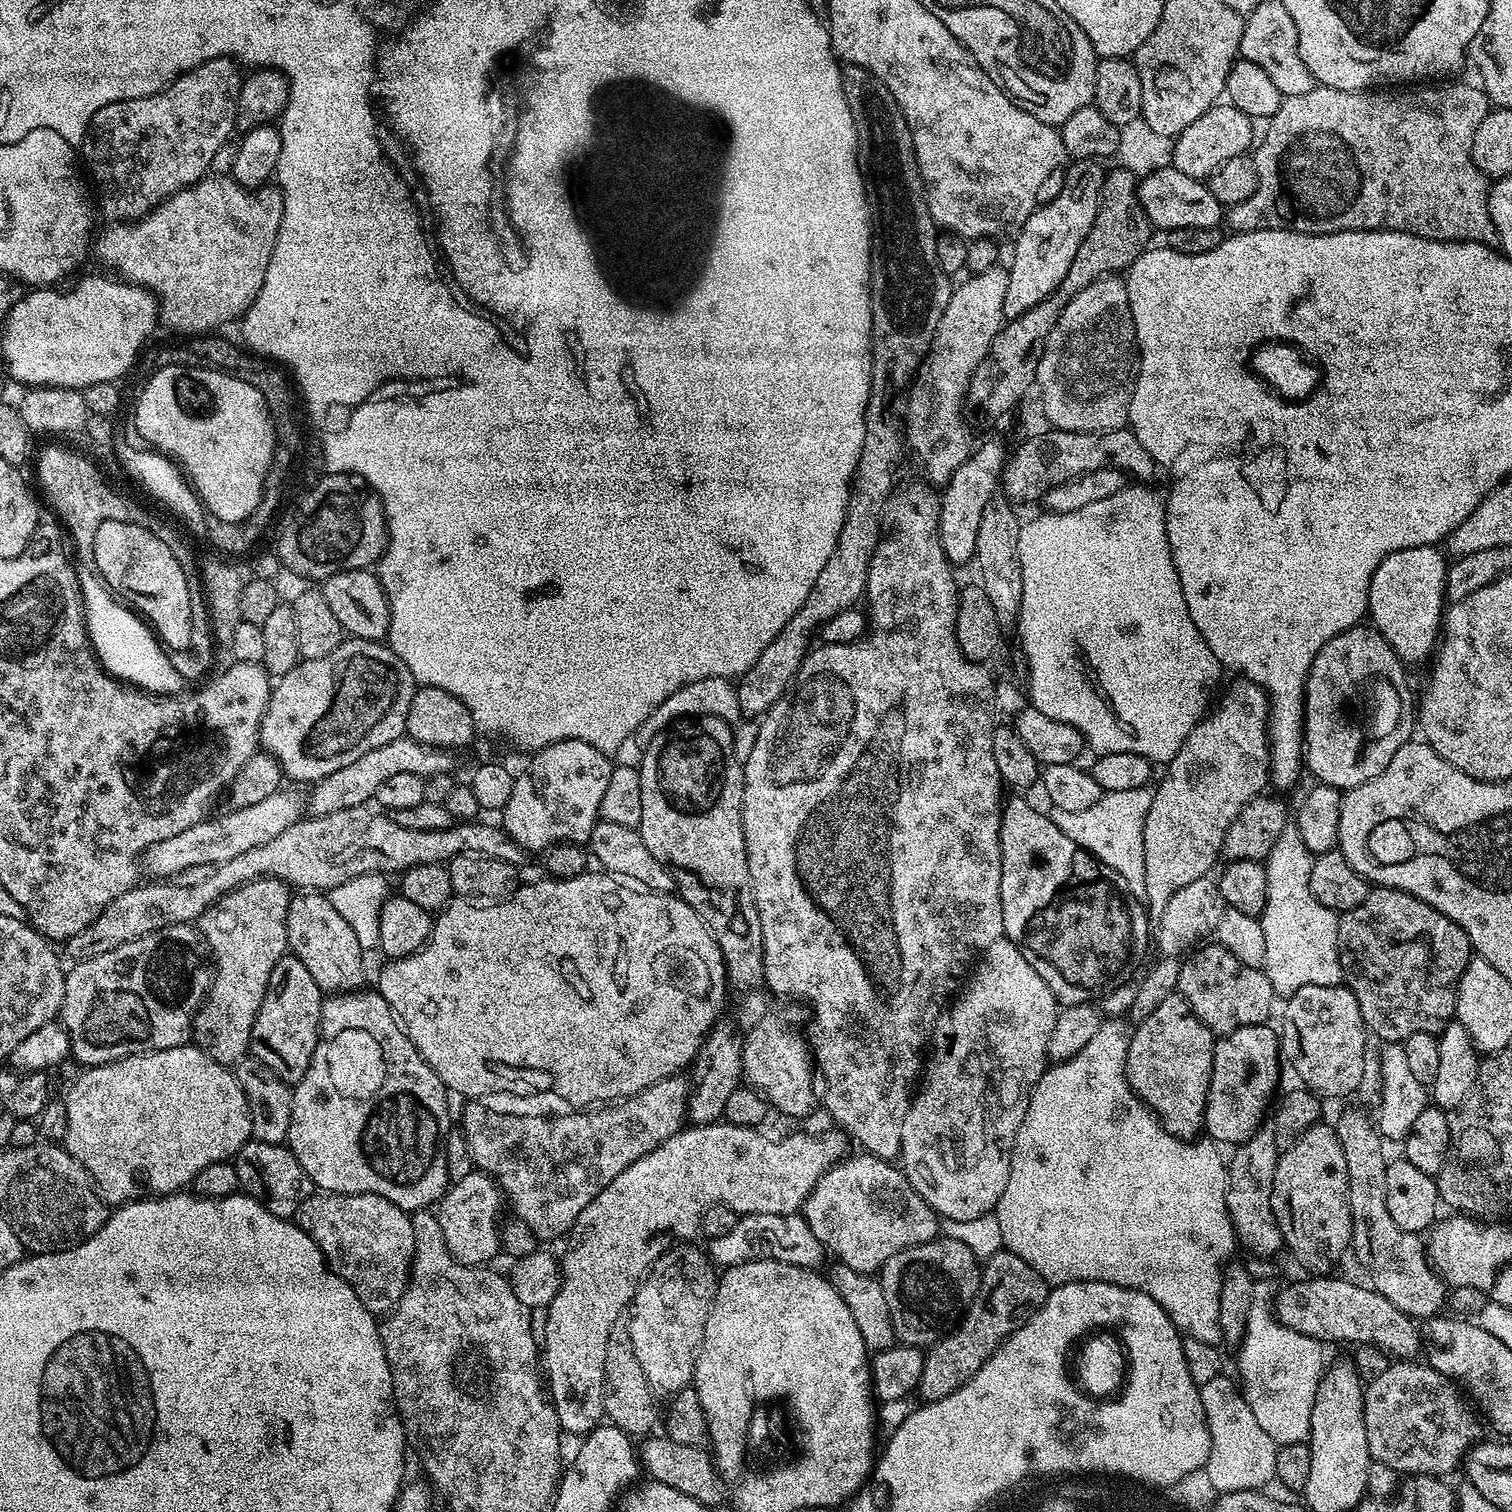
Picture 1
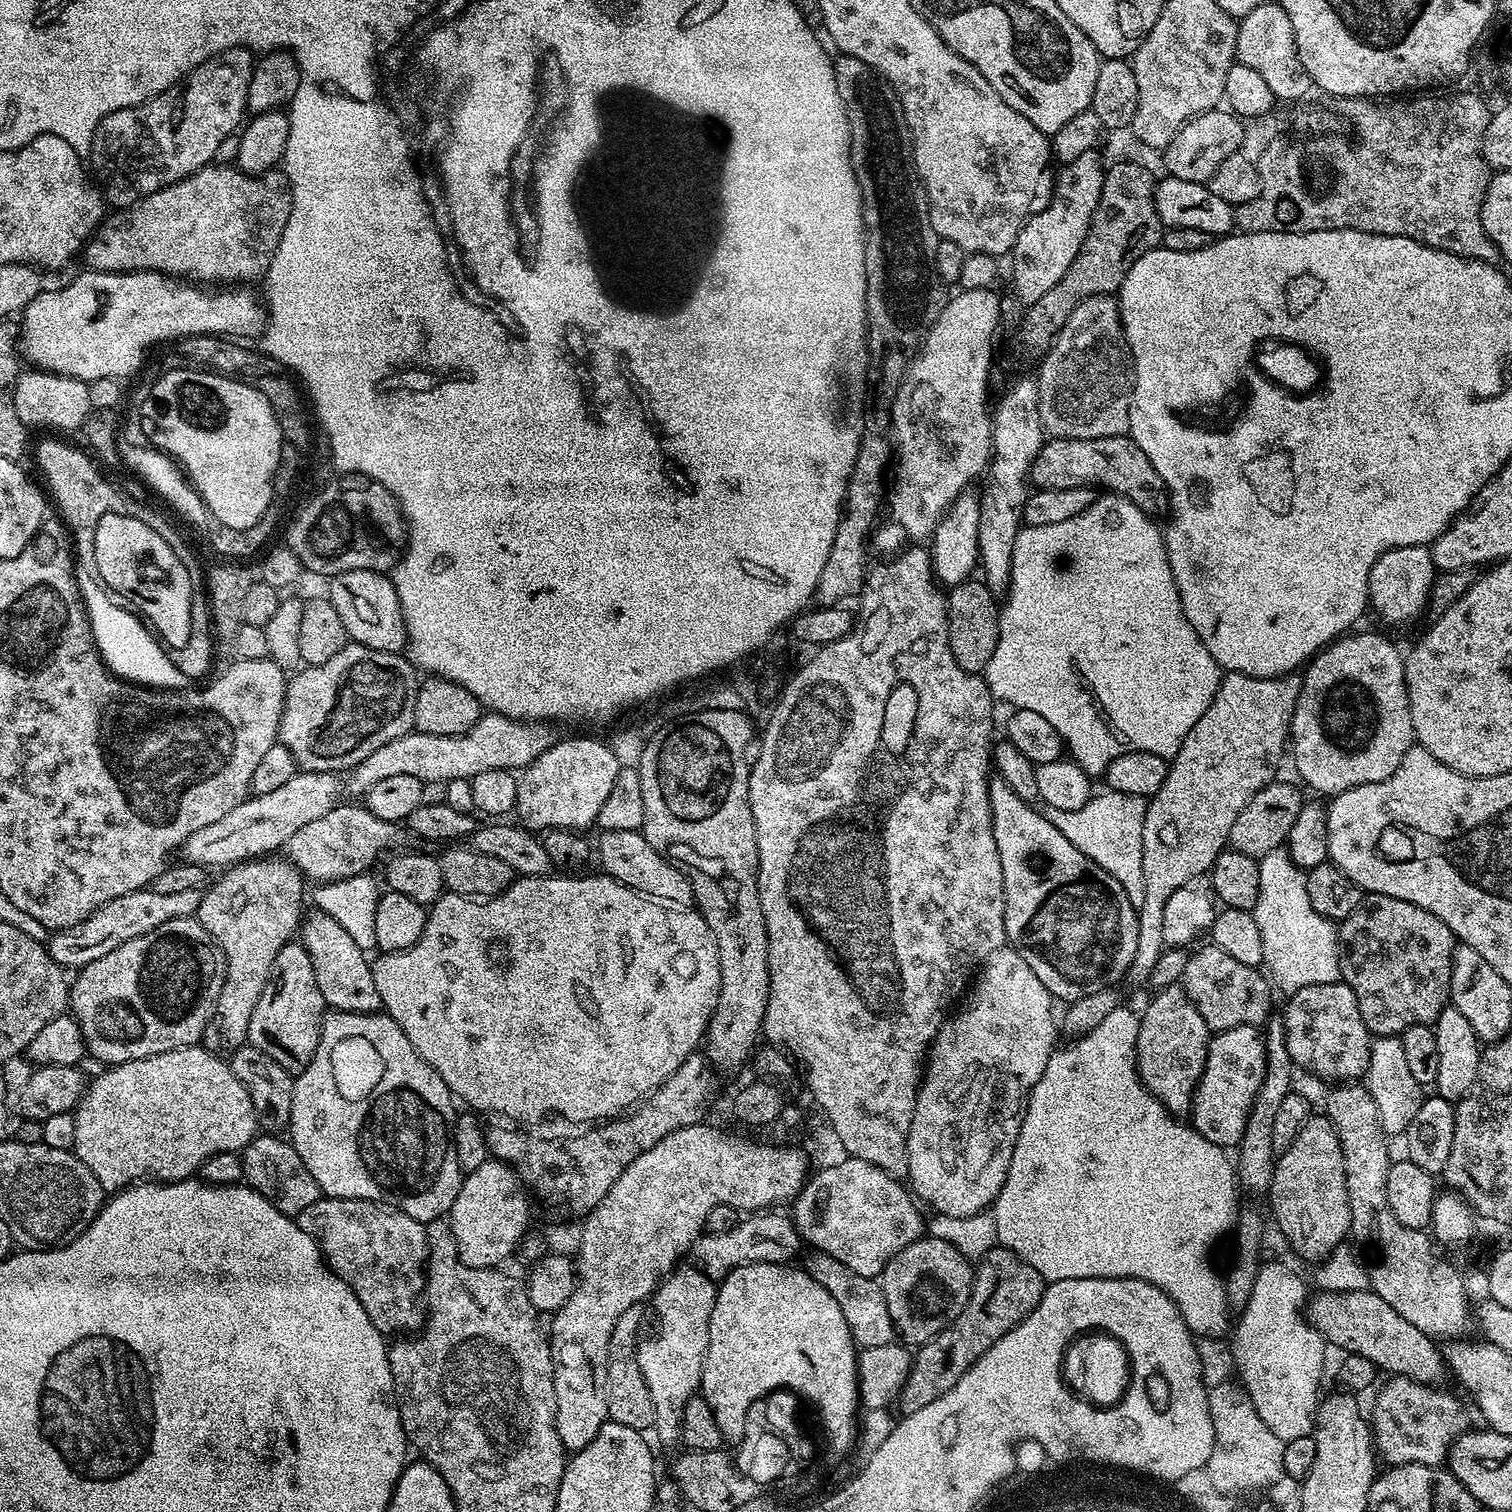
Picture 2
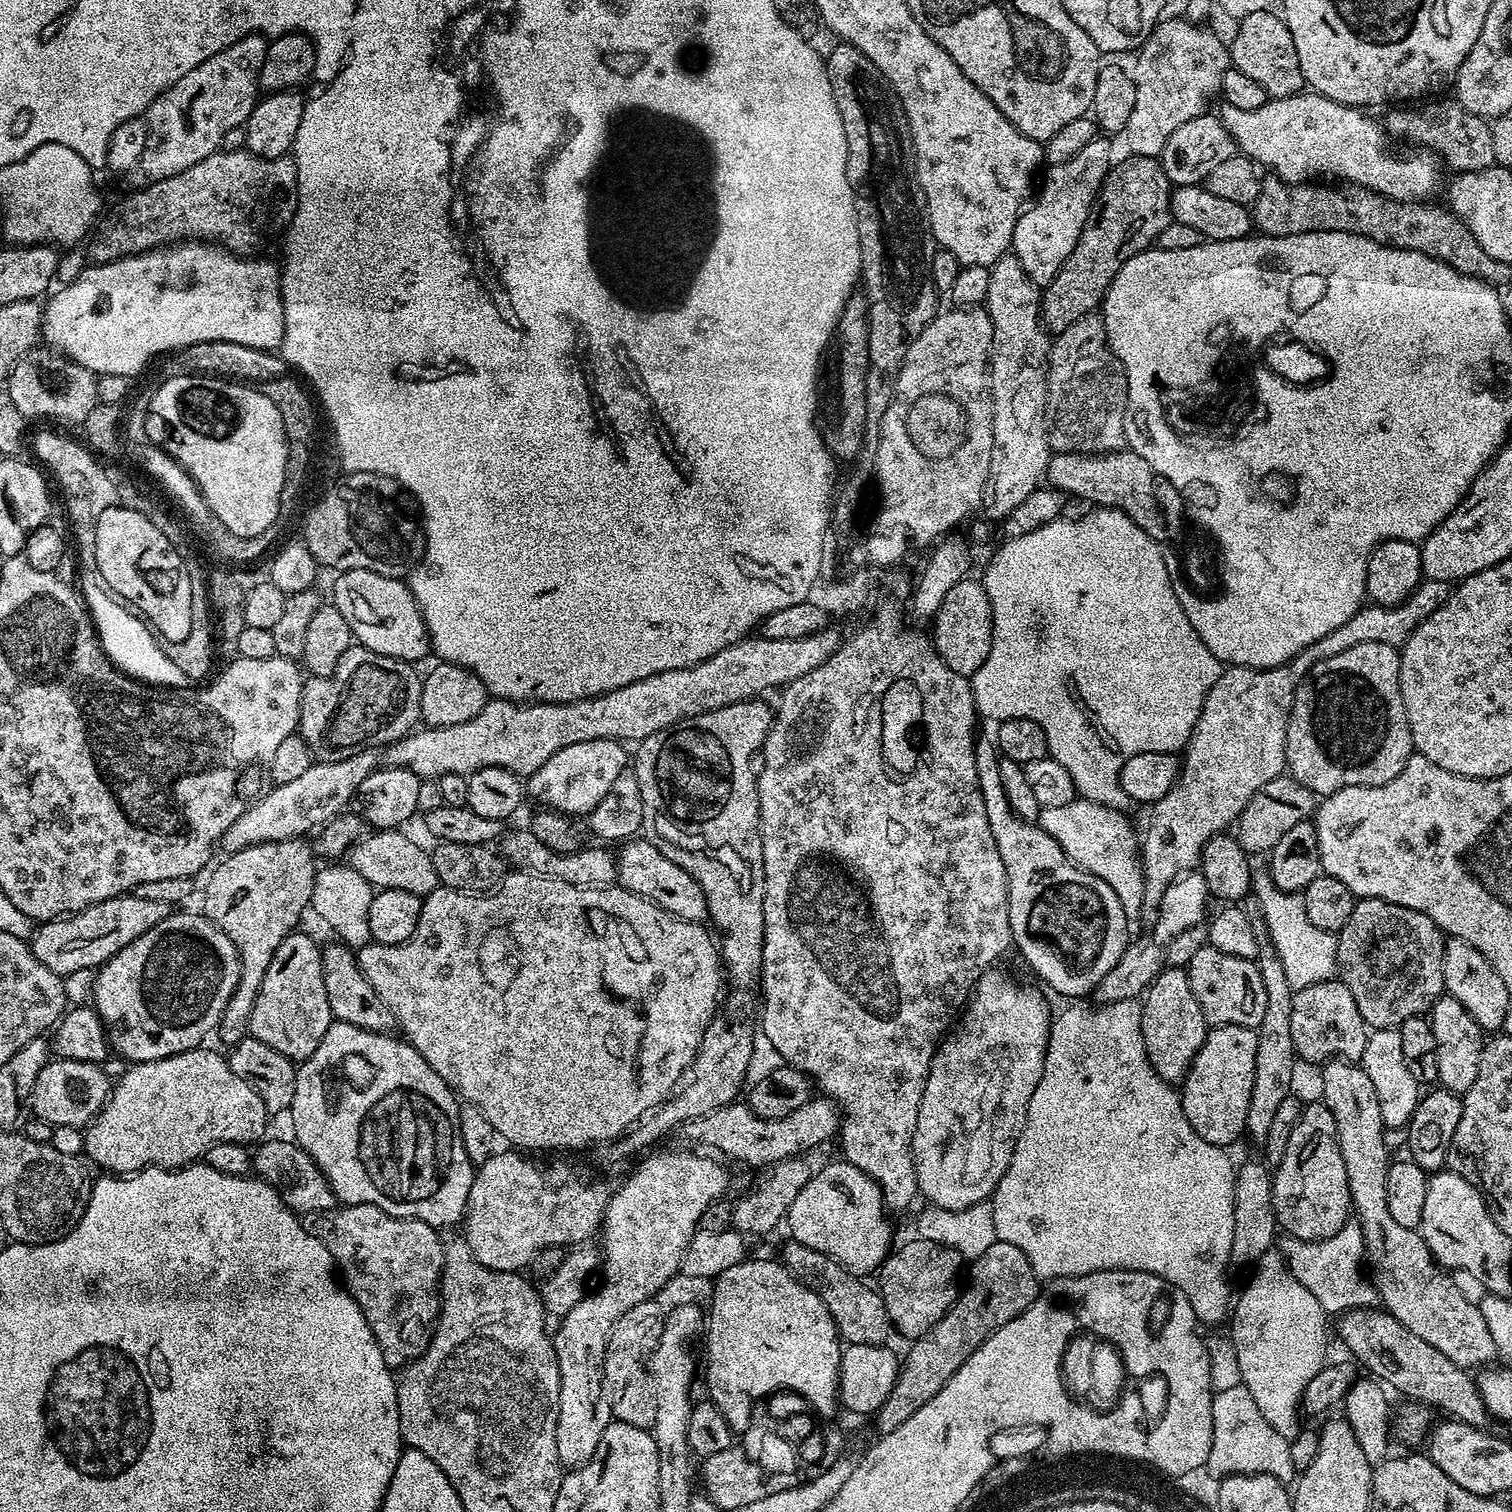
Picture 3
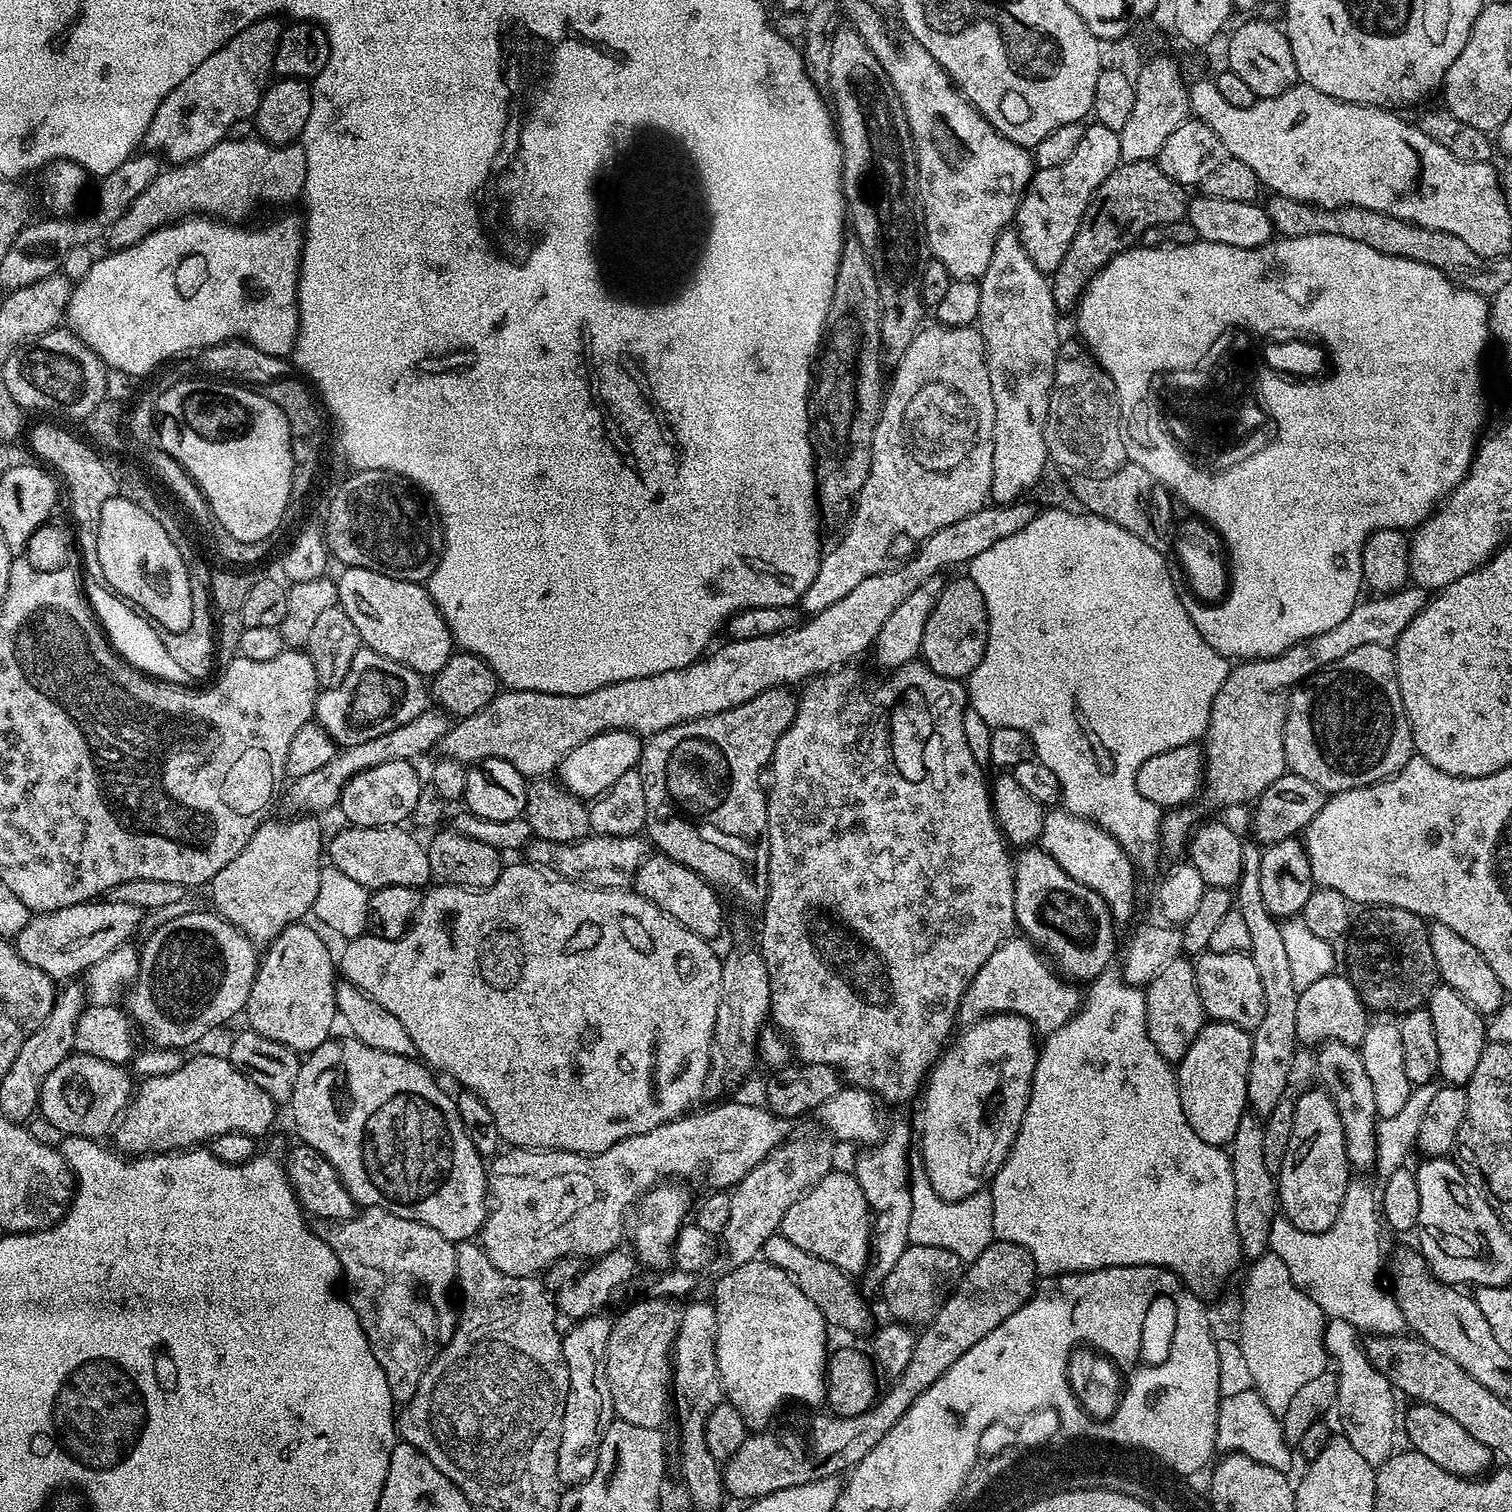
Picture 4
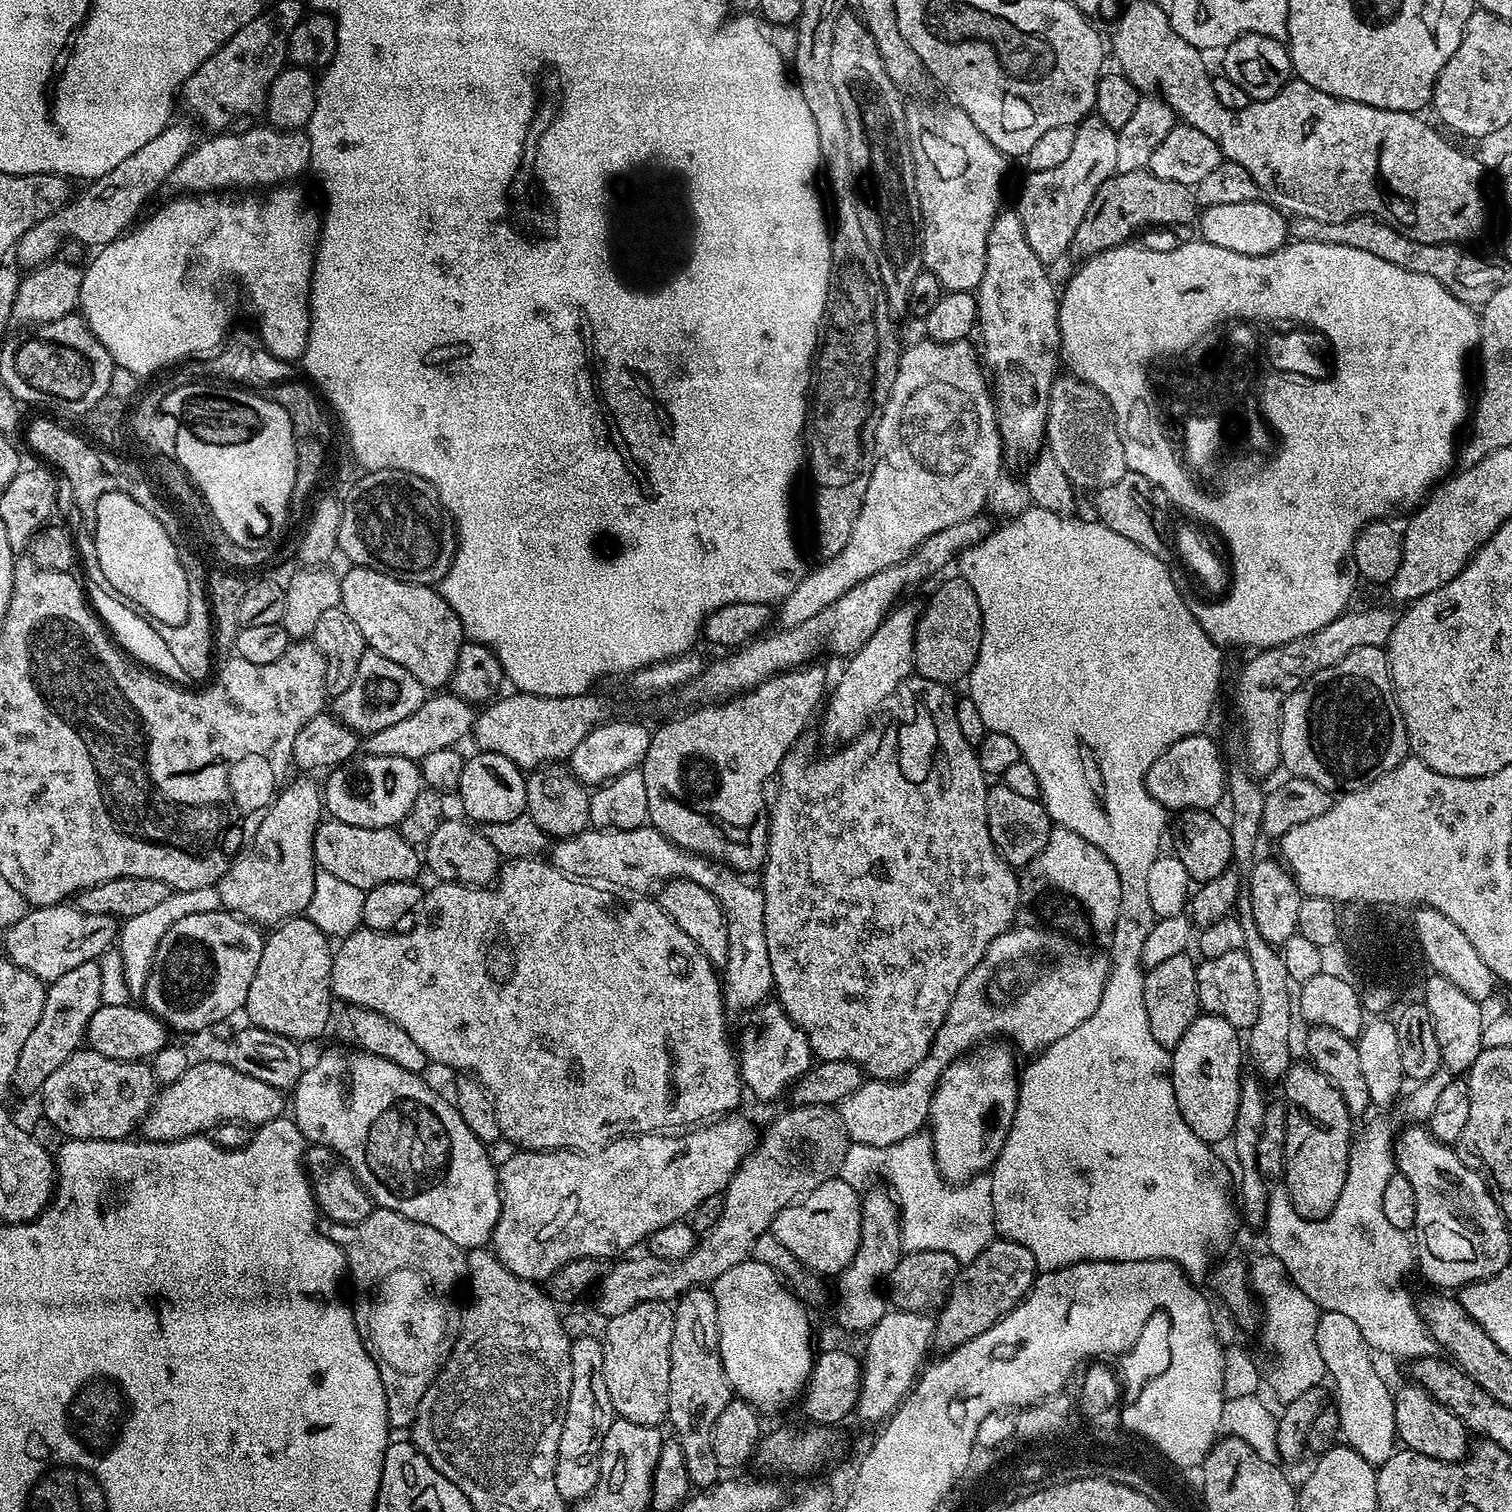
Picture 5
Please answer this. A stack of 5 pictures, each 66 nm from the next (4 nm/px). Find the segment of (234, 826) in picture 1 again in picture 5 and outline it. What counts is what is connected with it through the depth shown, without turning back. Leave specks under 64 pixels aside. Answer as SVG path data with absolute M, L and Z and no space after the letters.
M444 694L429 695L422 706L410 714L410 718L402 718L402 722L394 722L394 726L385 726L383 730L371 733L363 741L363 751L369 756L393 756L418 762L434 750L456 748L459 740L473 731L478 712L462 698L451 694L440 695Z

